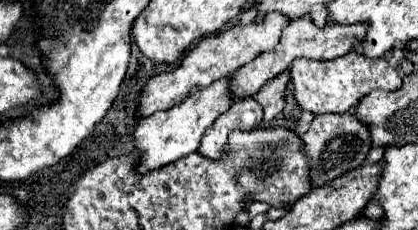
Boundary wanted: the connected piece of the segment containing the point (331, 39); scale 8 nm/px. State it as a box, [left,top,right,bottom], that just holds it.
[232,17,366,97]

